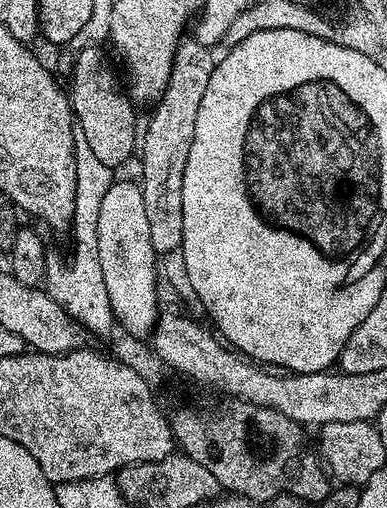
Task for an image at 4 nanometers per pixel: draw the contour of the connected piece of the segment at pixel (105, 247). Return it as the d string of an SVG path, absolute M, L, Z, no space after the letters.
M118 179L107 190L99 205L99 263L107 298L118 325L133 336L148 337L157 323L157 280L159 282L159 254L151 242L151 222L147 222L147 206L143 202L140 183Z

